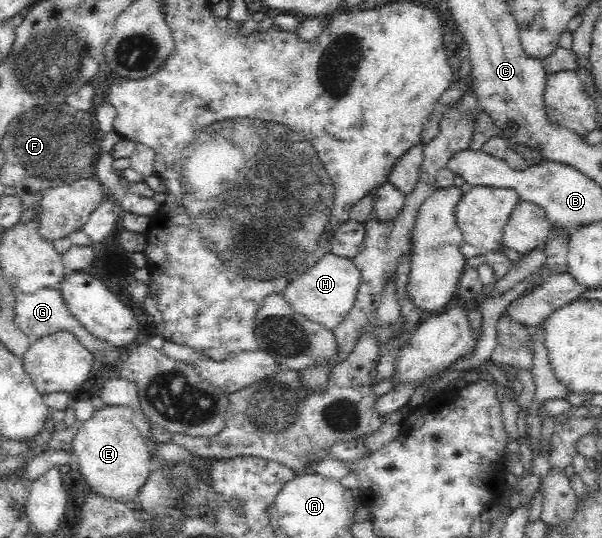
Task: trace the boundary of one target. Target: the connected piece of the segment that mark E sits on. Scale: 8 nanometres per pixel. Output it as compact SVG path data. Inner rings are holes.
M106 406L93 410L91 418L81 422L71 441L73 465L89 484L90 490L117 502L133 502L151 474L153 464L146 442L133 423L134 412L128 406Z

